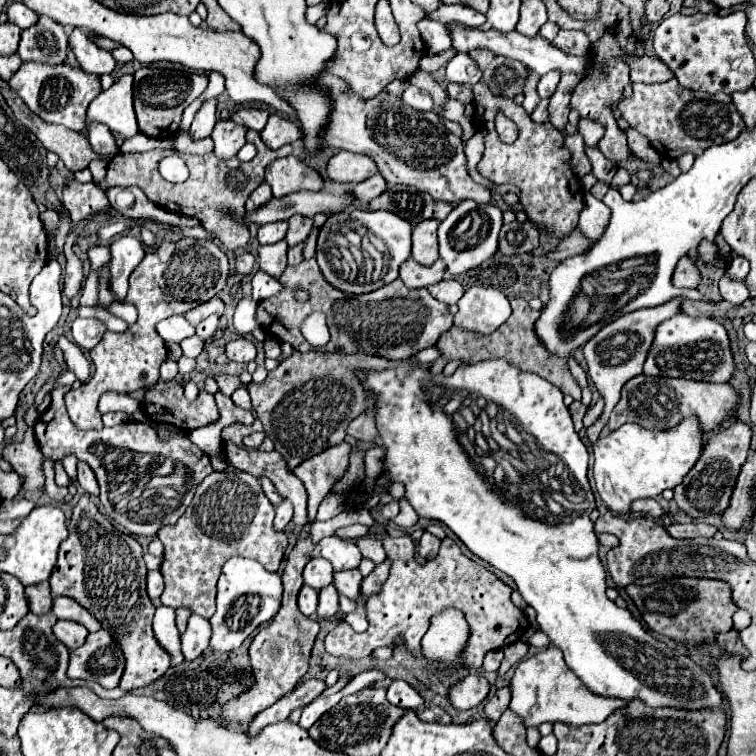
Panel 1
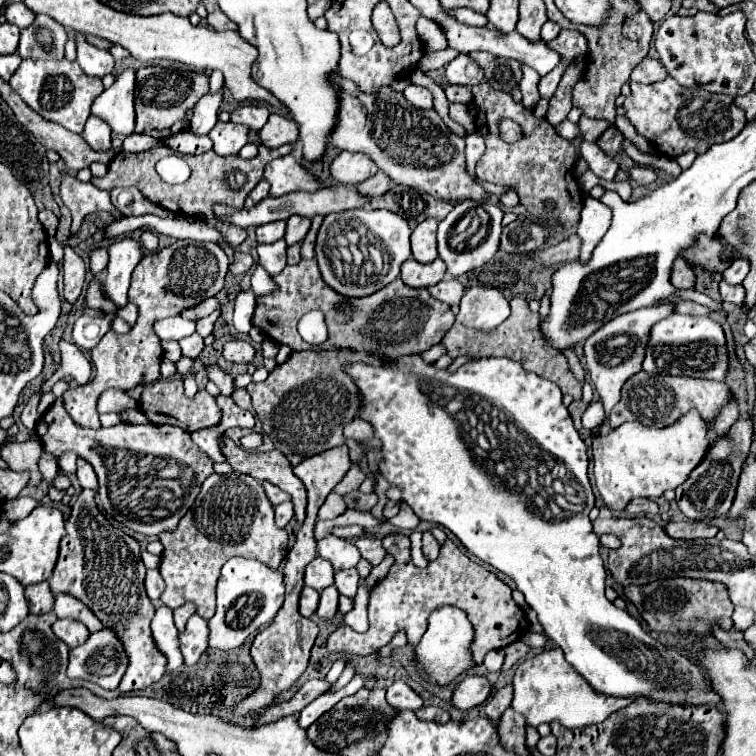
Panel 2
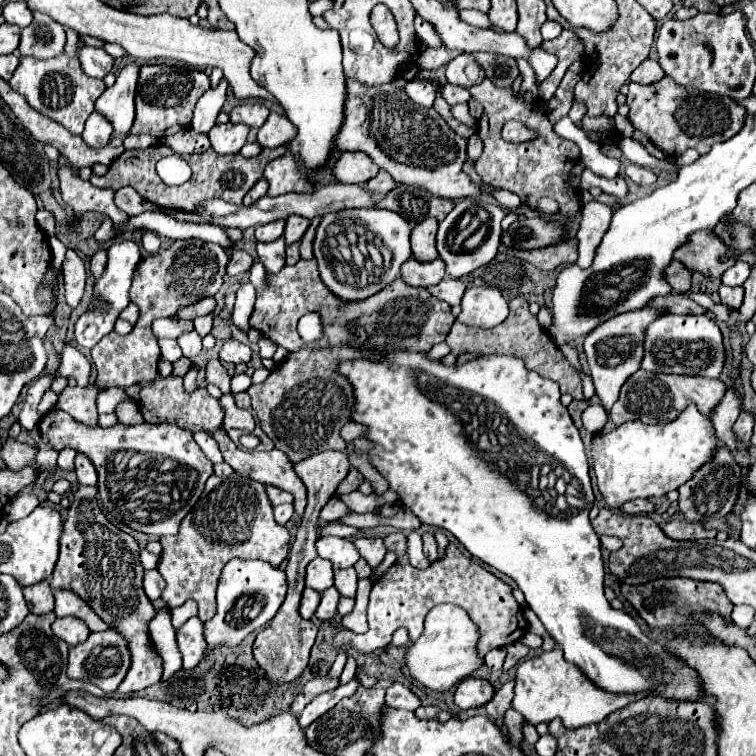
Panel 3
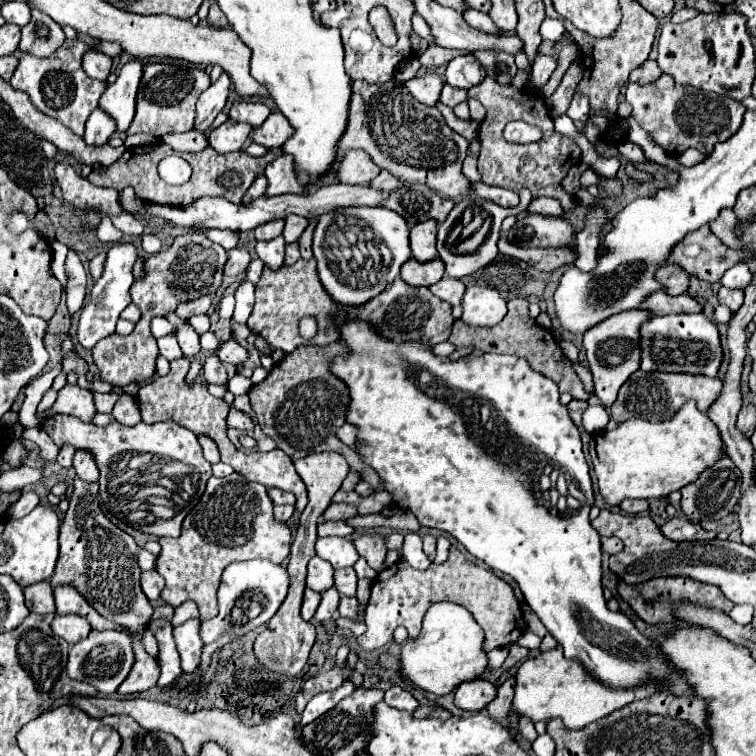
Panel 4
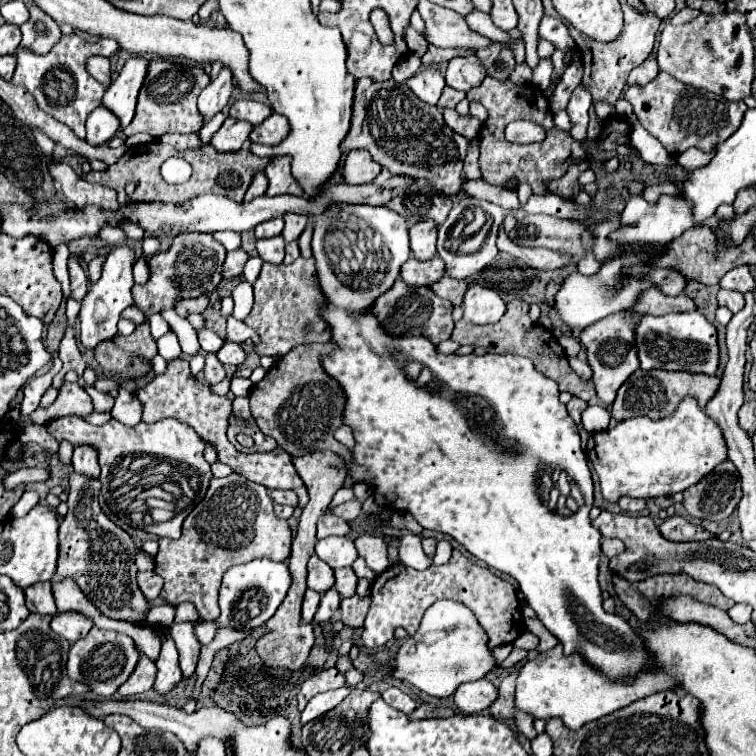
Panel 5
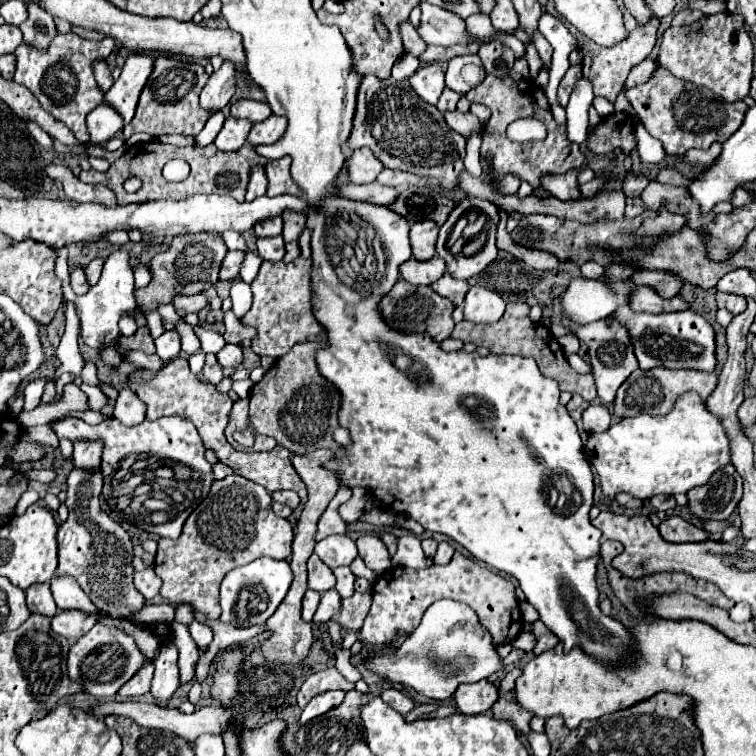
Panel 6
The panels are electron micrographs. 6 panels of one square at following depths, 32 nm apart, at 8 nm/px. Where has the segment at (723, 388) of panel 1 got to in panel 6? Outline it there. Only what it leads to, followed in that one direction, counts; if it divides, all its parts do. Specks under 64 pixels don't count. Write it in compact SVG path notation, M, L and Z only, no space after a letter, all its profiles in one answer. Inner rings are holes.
M652 368L652 370L636 370L624 384L618 388L616 400L614 400L614 414L618 418L638 416L638 410L644 414L666 414L674 400L688 390L696 390L704 400L710 396L710 392L716 388L716 374L714 372L696 372L696 370L668 370L668 368Z

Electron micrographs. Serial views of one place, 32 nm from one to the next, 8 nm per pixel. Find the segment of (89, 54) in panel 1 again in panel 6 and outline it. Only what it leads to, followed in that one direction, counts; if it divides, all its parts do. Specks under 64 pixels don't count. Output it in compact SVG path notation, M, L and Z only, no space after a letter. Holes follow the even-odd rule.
M94 62L94 74L96 74L96 84L100 92L108 92L108 88L114 84L114 78L106 66L106 62Z

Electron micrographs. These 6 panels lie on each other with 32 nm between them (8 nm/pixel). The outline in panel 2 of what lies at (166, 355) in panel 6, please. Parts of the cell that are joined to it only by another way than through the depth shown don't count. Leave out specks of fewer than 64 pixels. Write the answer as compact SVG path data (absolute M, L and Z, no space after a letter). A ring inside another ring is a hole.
M164 340L164 342L162 342L162 348L164 348L164 358L166 358L166 360L170 360L170 362L178 362L178 360L180 360L182 352L180 352L178 342L174 342L174 340Z

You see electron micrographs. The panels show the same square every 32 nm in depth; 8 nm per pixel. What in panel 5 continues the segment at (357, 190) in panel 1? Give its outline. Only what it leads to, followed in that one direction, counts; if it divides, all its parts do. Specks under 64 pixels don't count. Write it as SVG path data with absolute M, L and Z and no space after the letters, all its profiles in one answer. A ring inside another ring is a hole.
M386 168L376 176L376 180L374 180L378 186L382 186L382 188L404 188L404 186L408 186L408 184L414 184L414 182L418 182L418 180L408 180L408 176L396 176L396 174L392 174L392 172L388 172Z

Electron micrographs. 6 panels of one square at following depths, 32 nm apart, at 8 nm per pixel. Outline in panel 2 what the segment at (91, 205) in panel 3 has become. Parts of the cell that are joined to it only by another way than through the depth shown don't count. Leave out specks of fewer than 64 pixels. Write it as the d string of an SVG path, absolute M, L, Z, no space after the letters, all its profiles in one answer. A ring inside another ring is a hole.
M62 172L62 184L60 184L60 196L62 202L70 208L72 212L72 228L70 232L78 232L82 220L86 214L92 212L110 212L114 220L124 218L120 210L114 208L110 202L110 190L100 190L90 182L80 182L74 174Z

